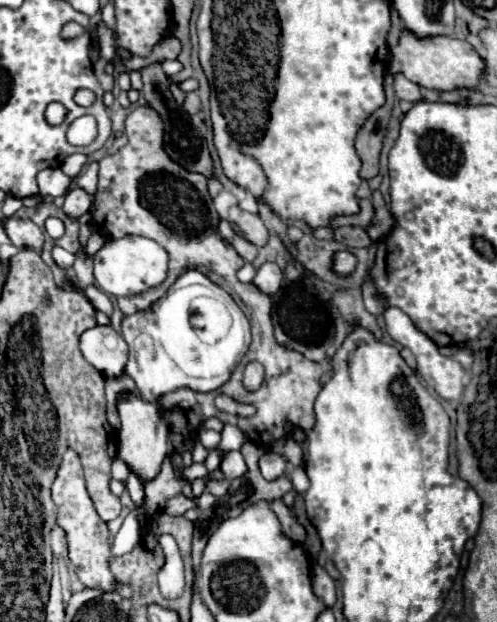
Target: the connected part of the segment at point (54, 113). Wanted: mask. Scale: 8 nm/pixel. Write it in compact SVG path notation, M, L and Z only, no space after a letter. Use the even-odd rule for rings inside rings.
M53 102L53 104L49 104L47 106L47 110L45 110L45 120L49 122L49 124L61 124L63 122L63 114L61 112L65 112L65 108L61 106L61 104L57 104L57 102Z

